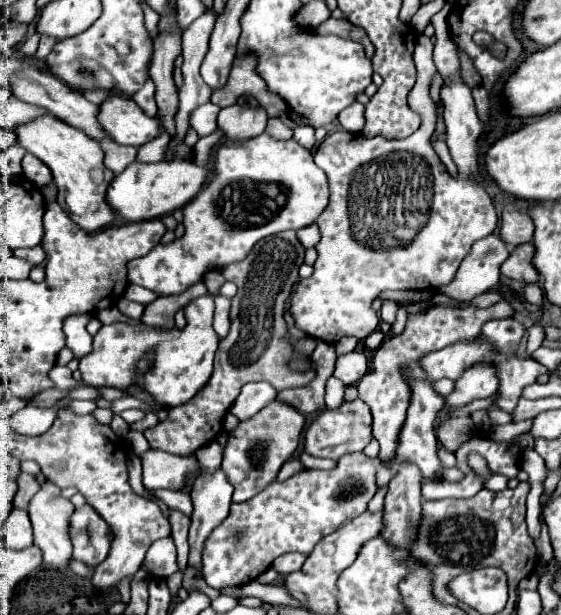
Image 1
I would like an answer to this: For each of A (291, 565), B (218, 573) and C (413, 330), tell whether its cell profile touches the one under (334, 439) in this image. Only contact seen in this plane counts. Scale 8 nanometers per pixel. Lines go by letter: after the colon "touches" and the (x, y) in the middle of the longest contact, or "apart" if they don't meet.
A: apart
B: touches (348, 453)
C: touches (371, 414)

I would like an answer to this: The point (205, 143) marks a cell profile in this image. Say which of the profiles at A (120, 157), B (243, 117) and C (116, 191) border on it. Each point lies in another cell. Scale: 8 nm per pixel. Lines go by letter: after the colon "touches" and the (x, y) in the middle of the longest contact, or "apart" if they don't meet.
A: apart
B: touches (223, 131)
C: touches (197, 164)

